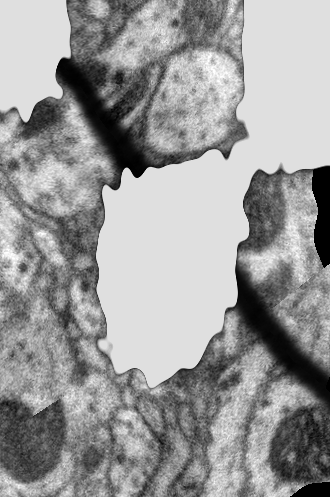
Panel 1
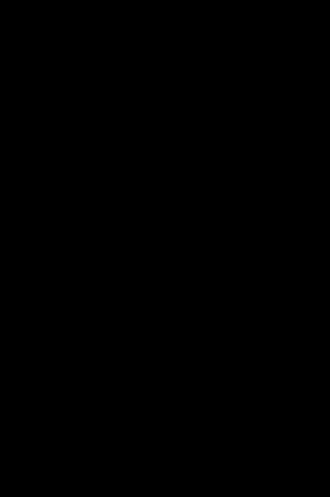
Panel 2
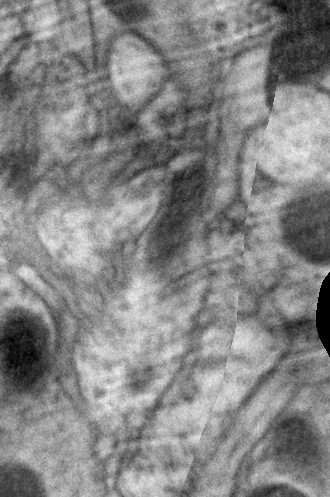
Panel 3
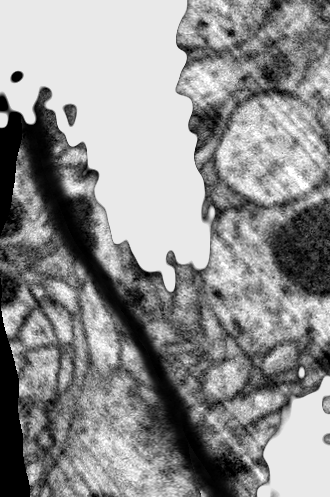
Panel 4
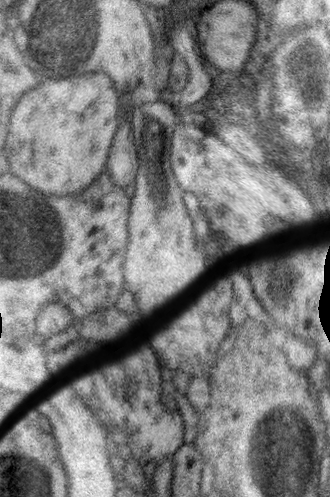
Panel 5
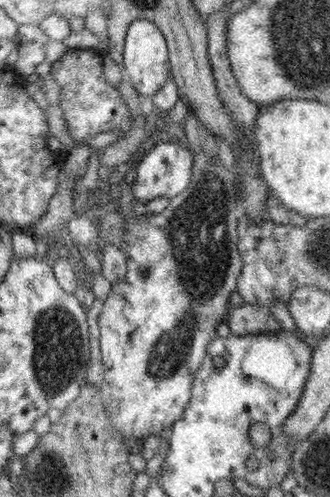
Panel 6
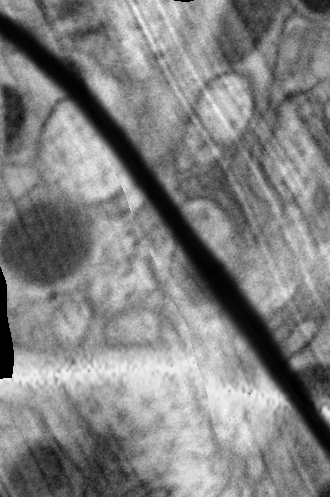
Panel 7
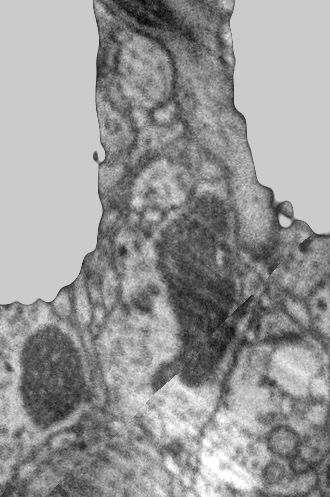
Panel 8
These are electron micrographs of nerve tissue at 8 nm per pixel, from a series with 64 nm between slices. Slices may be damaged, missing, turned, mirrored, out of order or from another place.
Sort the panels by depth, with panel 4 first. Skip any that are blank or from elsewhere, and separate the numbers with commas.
4, 1, 5, 3, 7, 6, 8

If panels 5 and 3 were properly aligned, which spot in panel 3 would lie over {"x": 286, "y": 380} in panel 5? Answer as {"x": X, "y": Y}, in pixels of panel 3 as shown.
{"x": 12, "y": 438}

